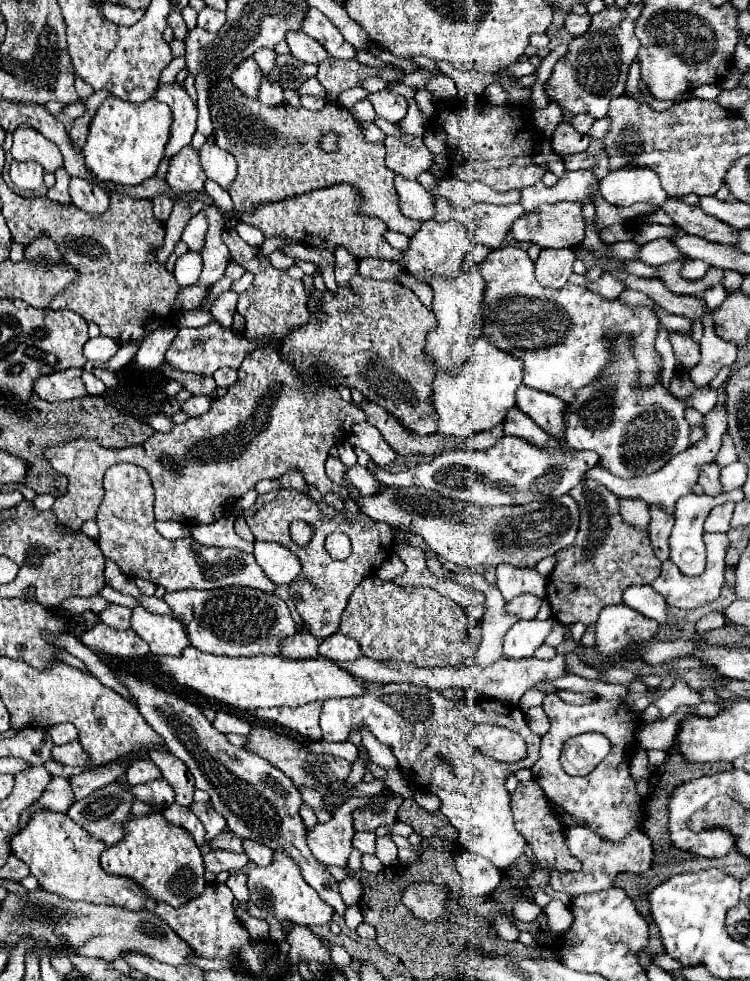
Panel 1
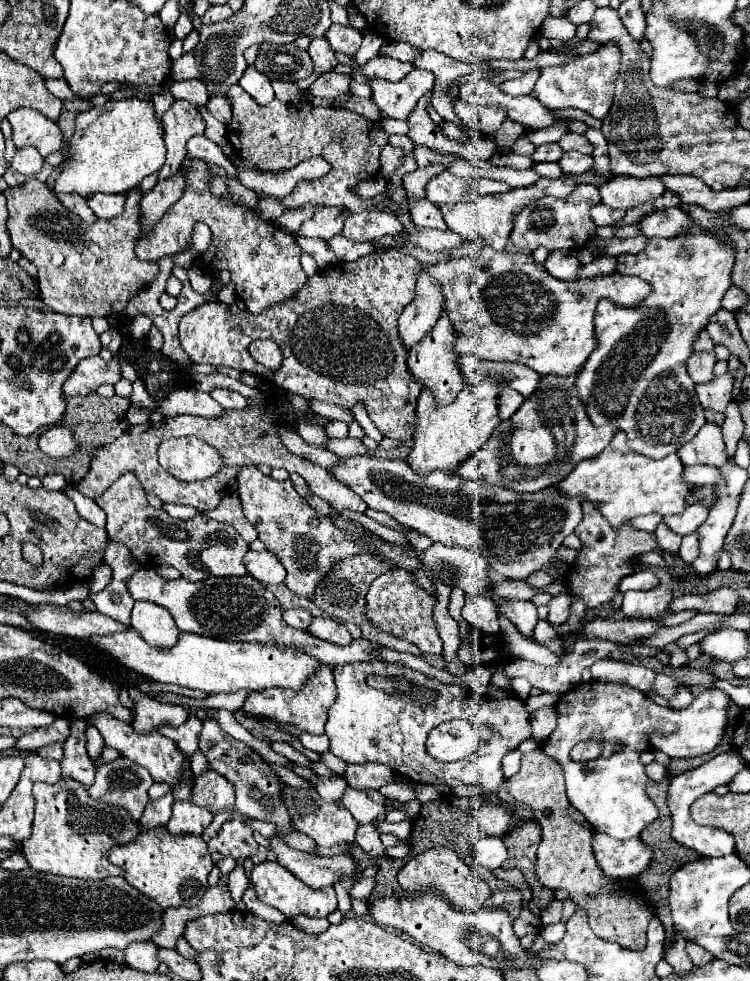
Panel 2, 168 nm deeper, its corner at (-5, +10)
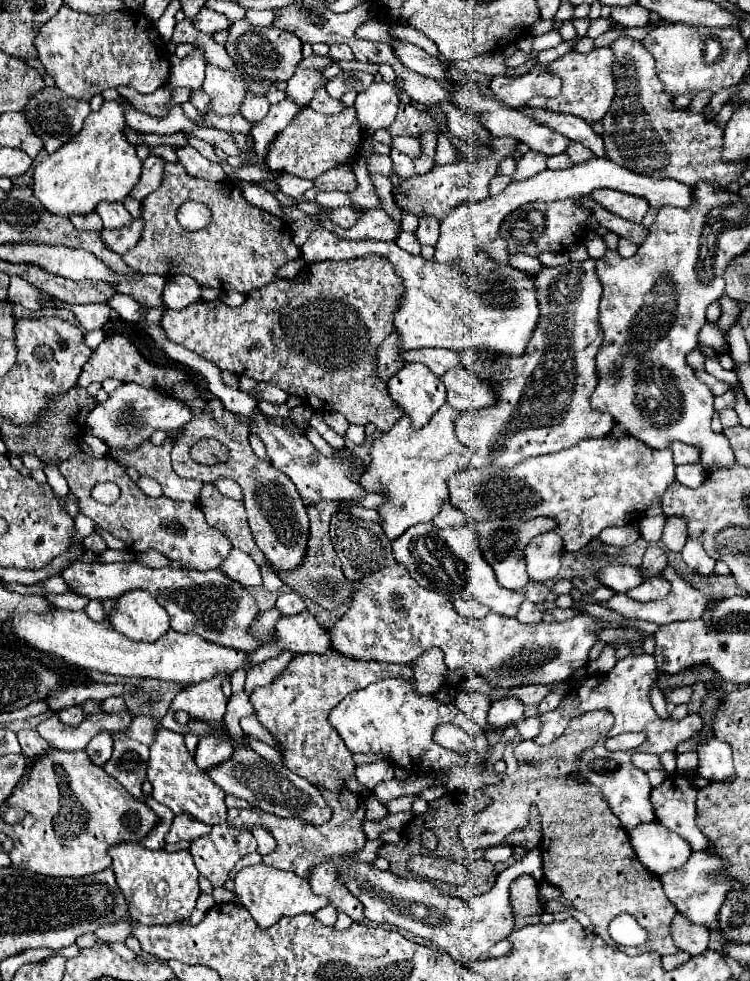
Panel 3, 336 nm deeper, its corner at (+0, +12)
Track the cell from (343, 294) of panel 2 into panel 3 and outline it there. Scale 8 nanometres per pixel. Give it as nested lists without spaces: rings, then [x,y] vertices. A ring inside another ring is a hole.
[[[367,254],[353,260],[307,264],[299,278],[275,280],[247,294],[247,300],[237,308],[231,308],[221,300],[197,300],[181,310],[165,310],[161,328],[171,342],[199,354],[221,370],[275,384],[283,392],[303,398],[313,410],[335,410],[345,414],[351,424],[375,424],[377,430],[389,432],[403,416],[403,410],[391,398],[387,380],[379,376],[377,350],[383,338],[395,332],[393,318],[403,296],[403,278],[395,272],[393,264],[379,254]]]

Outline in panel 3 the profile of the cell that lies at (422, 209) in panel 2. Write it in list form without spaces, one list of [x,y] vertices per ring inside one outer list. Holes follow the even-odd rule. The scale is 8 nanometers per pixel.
[[[419,216],[417,238],[421,244],[435,246],[439,240],[439,220],[435,216]]]

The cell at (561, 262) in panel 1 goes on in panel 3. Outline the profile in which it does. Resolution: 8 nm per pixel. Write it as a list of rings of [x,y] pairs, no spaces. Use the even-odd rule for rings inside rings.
[[[523,253],[510,255],[508,263],[515,268],[521,268],[527,274],[539,274],[543,270],[543,264],[537,258],[531,258],[531,256]]]

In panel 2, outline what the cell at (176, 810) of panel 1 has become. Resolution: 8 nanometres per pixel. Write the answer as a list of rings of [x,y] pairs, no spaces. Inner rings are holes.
[[[174,802],[172,810],[174,810],[172,818],[166,824],[166,830],[170,830],[172,836],[182,836],[182,834],[200,836],[202,830],[212,822],[212,814],[192,802]]]

